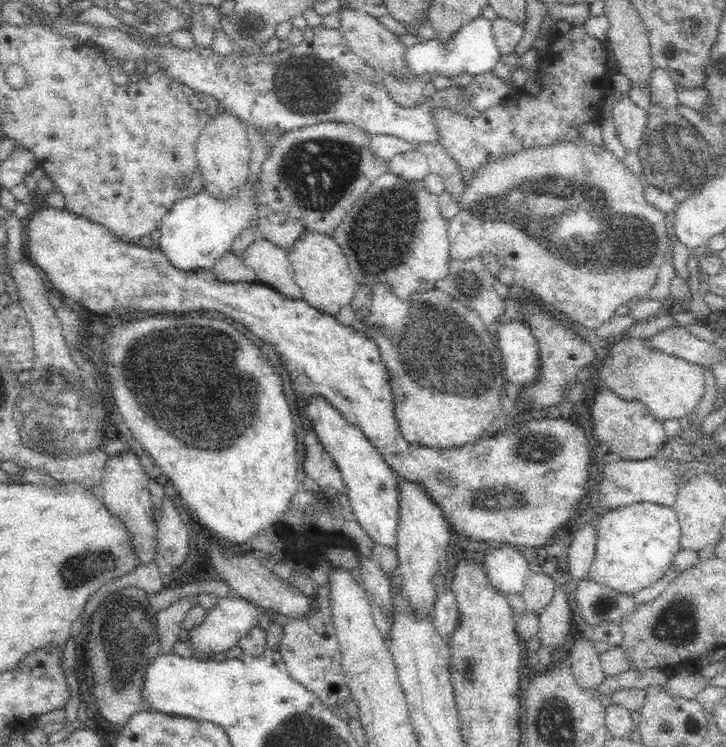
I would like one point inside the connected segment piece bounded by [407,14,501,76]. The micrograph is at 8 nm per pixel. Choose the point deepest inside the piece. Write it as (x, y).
(474, 51)

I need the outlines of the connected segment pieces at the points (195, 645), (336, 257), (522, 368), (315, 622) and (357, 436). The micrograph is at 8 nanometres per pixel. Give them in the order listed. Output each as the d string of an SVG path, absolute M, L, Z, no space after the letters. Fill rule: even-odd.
M235 595L222 597L210 610L206 610L204 620L190 629L188 634L188 646L192 650L192 659L209 661L215 654L220 654L240 640L240 636L246 634L248 628L252 628L257 622L257 612L260 608L248 602L244 598Z
M312 233L304 236L287 251L295 270L295 279L302 289L304 300L320 312L336 317L345 306L352 304L359 284L349 271L344 253L331 235Z
M508 321L489 333L499 344L504 380L520 393L538 386L542 378L540 347L528 323Z
M331 584L318 585L312 595L312 608L302 616L290 616L283 625L283 634L278 644L279 652L286 661L287 669L294 680L305 685L332 708L350 695L340 667L341 650L332 620Z
M312 400L307 412L320 437L320 443L326 447L326 451L333 456L341 470L356 521L364 527L376 544L396 550L398 523L402 520L401 488L397 472L370 440L358 428L346 422L326 400Z

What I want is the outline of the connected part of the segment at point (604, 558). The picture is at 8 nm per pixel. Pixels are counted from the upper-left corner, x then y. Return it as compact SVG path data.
M650 502L630 504L603 514L598 522L596 558L586 578L598 585L632 596L668 572L682 548L680 521L673 507Z

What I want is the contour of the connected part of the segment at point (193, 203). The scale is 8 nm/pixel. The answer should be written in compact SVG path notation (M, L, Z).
M246 188L241 190L239 199L231 205L220 203L200 191L197 195L184 200L177 200L160 222L161 236L156 247L162 251L170 267L180 272L196 272L200 269L211 270L221 256L224 256L228 246L239 236L241 231L249 226L249 221L256 222L256 201L248 200Z

